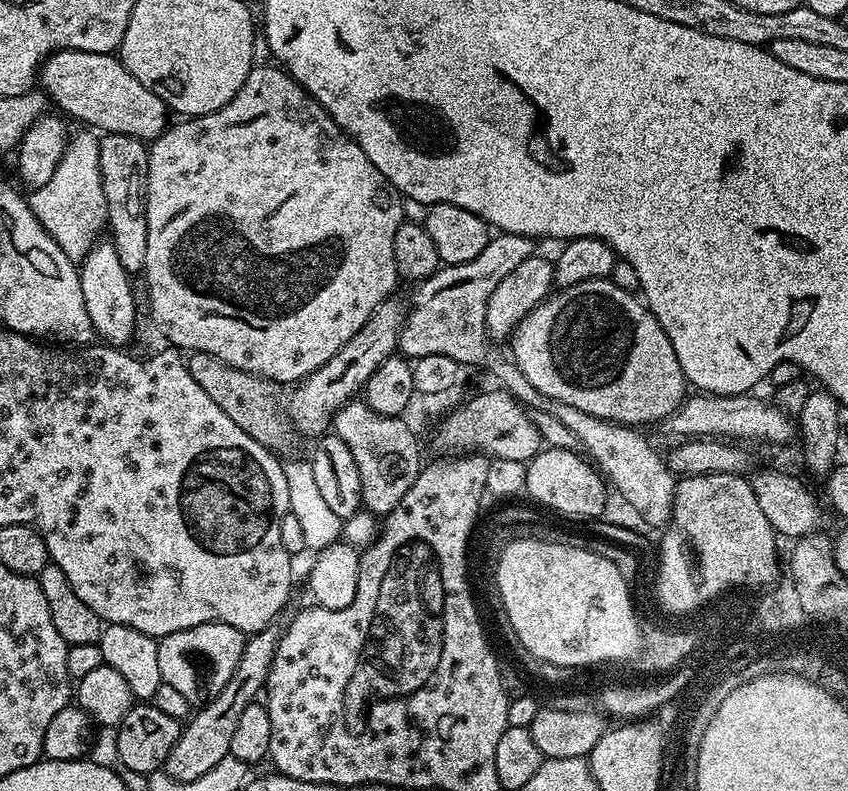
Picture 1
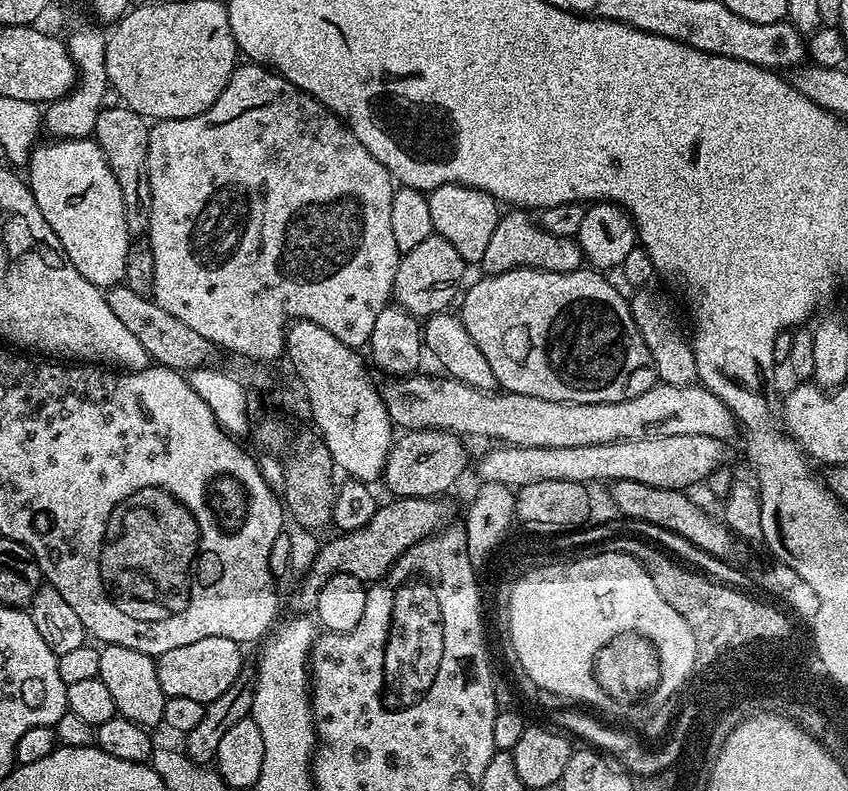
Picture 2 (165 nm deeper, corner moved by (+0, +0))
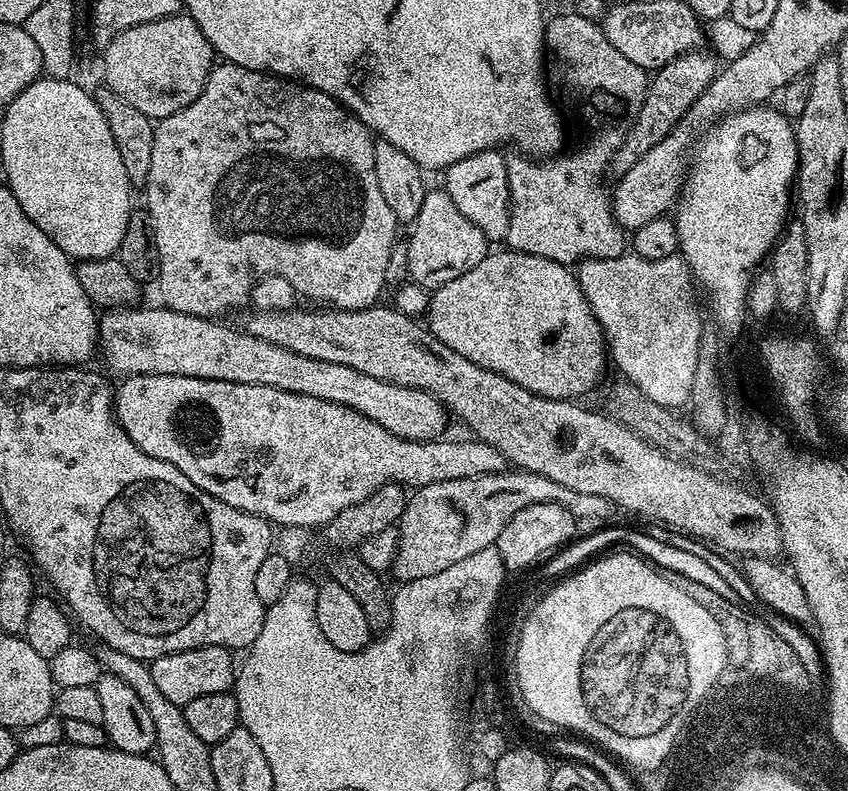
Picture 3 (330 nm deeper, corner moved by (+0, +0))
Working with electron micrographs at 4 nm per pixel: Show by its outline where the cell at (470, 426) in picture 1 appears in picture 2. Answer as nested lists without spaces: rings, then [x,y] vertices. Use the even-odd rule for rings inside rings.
[[[422,428],[419,430],[408,430],[403,433],[404,436],[395,441],[388,455],[388,461],[384,467],[382,484],[385,484],[396,498],[405,496],[426,496],[429,498],[439,497],[444,494],[447,488],[452,488],[456,484],[456,479],[463,474],[464,471],[469,471],[470,460],[468,464],[468,456],[464,453],[465,441],[457,436],[455,432],[443,432],[437,428]]]

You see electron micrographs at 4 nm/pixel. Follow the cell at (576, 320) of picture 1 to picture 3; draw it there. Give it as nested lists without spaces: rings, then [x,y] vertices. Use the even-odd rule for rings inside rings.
[[[502,248],[500,252],[491,251],[484,256],[482,262],[474,270],[467,271],[466,274],[433,291],[428,311],[428,319],[430,318],[432,322],[432,324],[430,323],[431,331],[452,352],[462,354],[465,360],[471,361],[472,364],[482,365],[483,368],[504,376],[536,396],[545,397],[547,400],[573,401],[580,398],[580,395],[590,391],[601,380],[606,366],[608,367],[608,354],[605,332],[580,287],[579,279],[569,272],[571,271],[565,265],[556,263],[552,259],[542,258],[540,255],[530,255],[509,248]]]

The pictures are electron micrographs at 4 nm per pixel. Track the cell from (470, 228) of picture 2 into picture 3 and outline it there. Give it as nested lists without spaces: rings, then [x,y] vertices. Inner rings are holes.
[[[496,150],[475,152],[473,156],[454,162],[446,169],[448,177],[442,184],[454,206],[458,206],[490,242],[503,241],[508,234],[508,160],[500,154]]]

